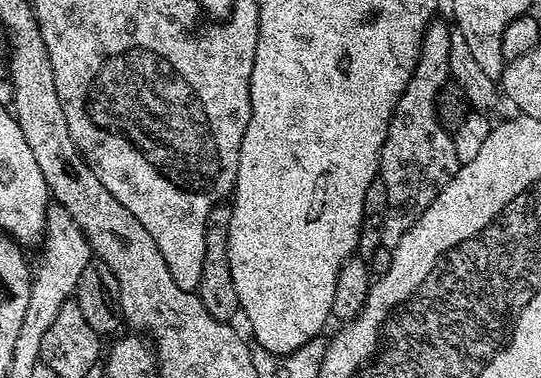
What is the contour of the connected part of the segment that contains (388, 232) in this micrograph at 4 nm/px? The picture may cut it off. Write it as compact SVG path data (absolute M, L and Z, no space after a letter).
M432 20L427 26L413 75L397 107L391 112L391 122L381 147L377 177L385 183L387 192L387 214L381 227L381 246L387 251L394 251L399 246L409 227L421 219L433 199L437 199L439 192L457 175L460 166L453 136L440 123L435 110L435 96L448 84L451 76L449 43L453 32L450 24L447 26L439 20Z

